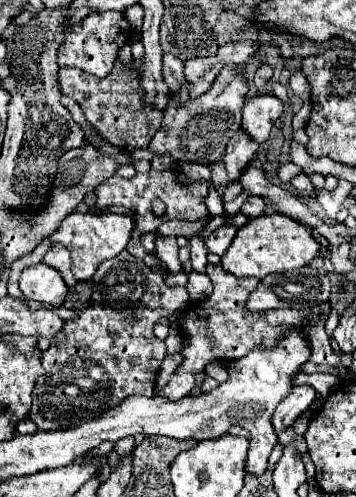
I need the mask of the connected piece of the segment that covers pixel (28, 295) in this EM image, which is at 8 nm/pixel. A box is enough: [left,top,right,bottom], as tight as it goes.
[19,263,69,305]

